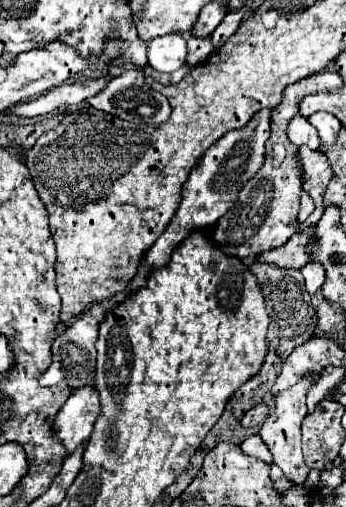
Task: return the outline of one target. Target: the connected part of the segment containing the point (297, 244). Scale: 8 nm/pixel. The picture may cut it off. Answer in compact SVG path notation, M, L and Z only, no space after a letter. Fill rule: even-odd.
M314 230L308 232L296 232L288 242L278 246L276 250L264 252L254 258L254 262L262 264L274 264L276 268L302 268L304 264L310 262L310 250L308 250L308 240Z

